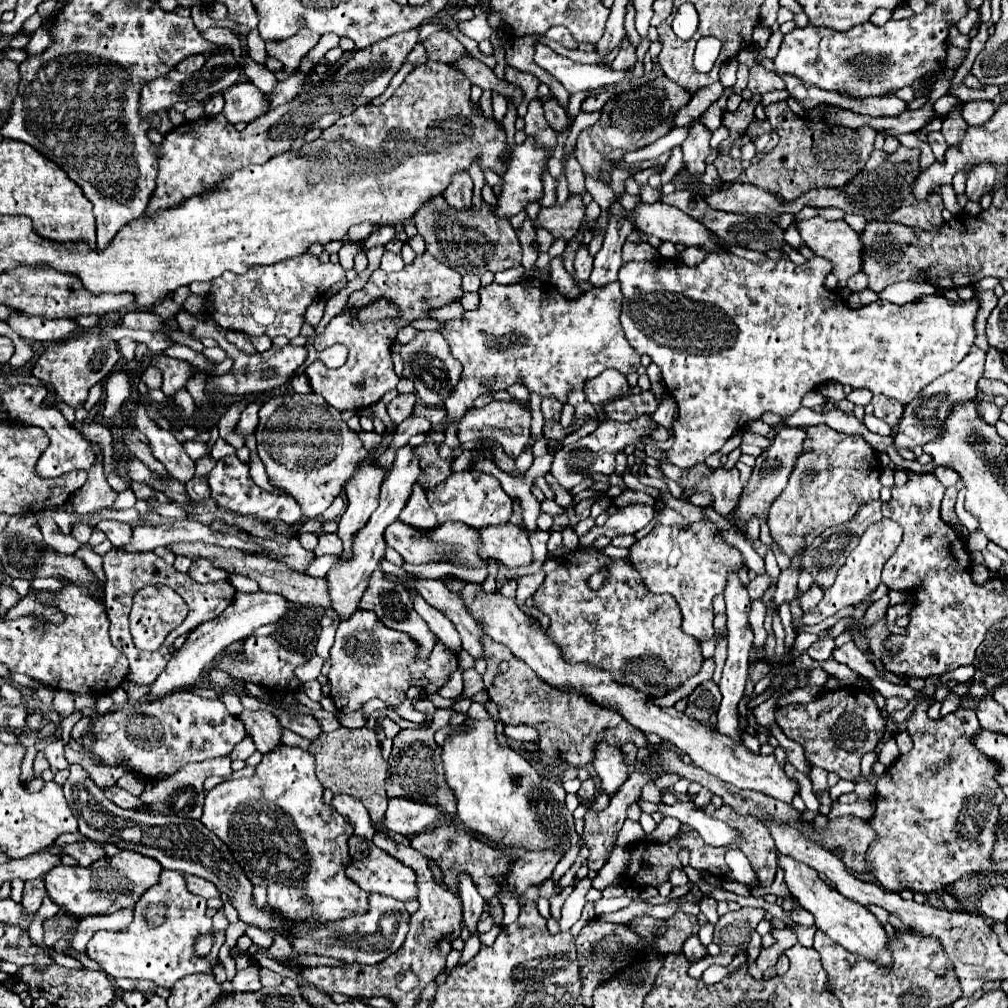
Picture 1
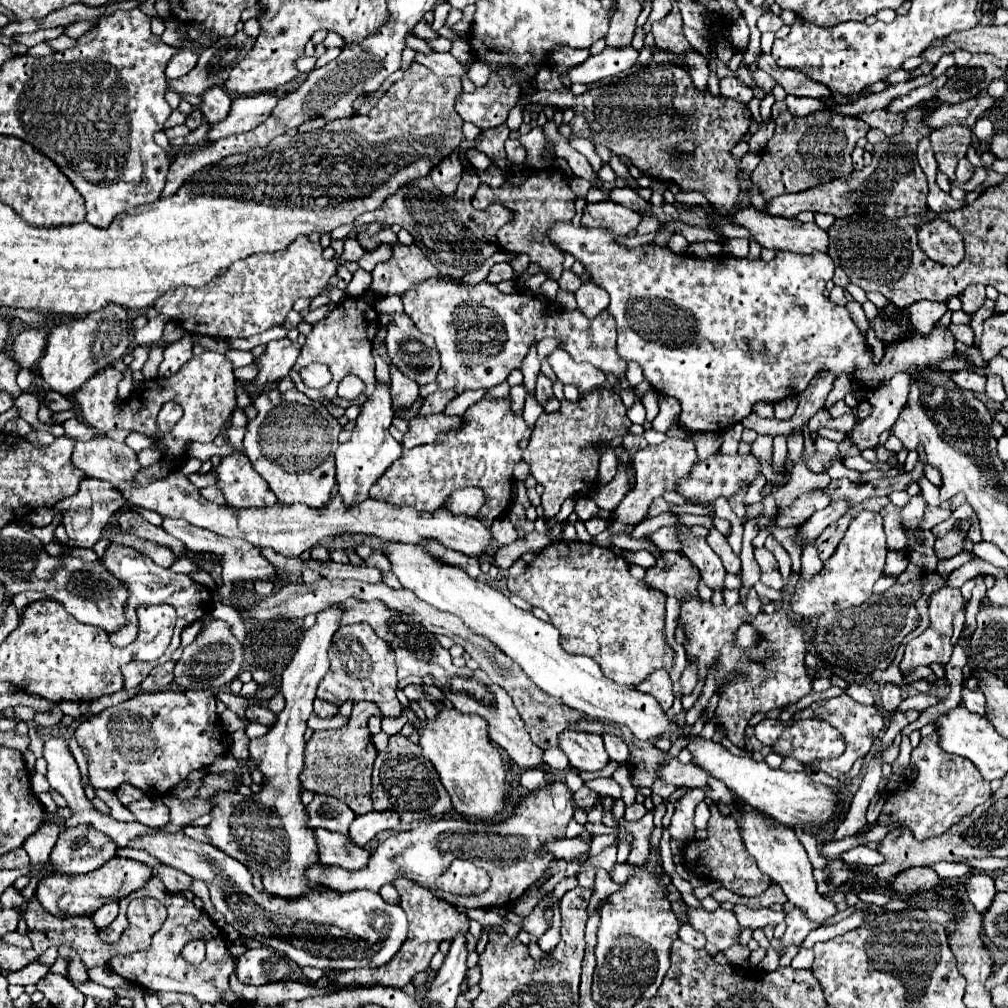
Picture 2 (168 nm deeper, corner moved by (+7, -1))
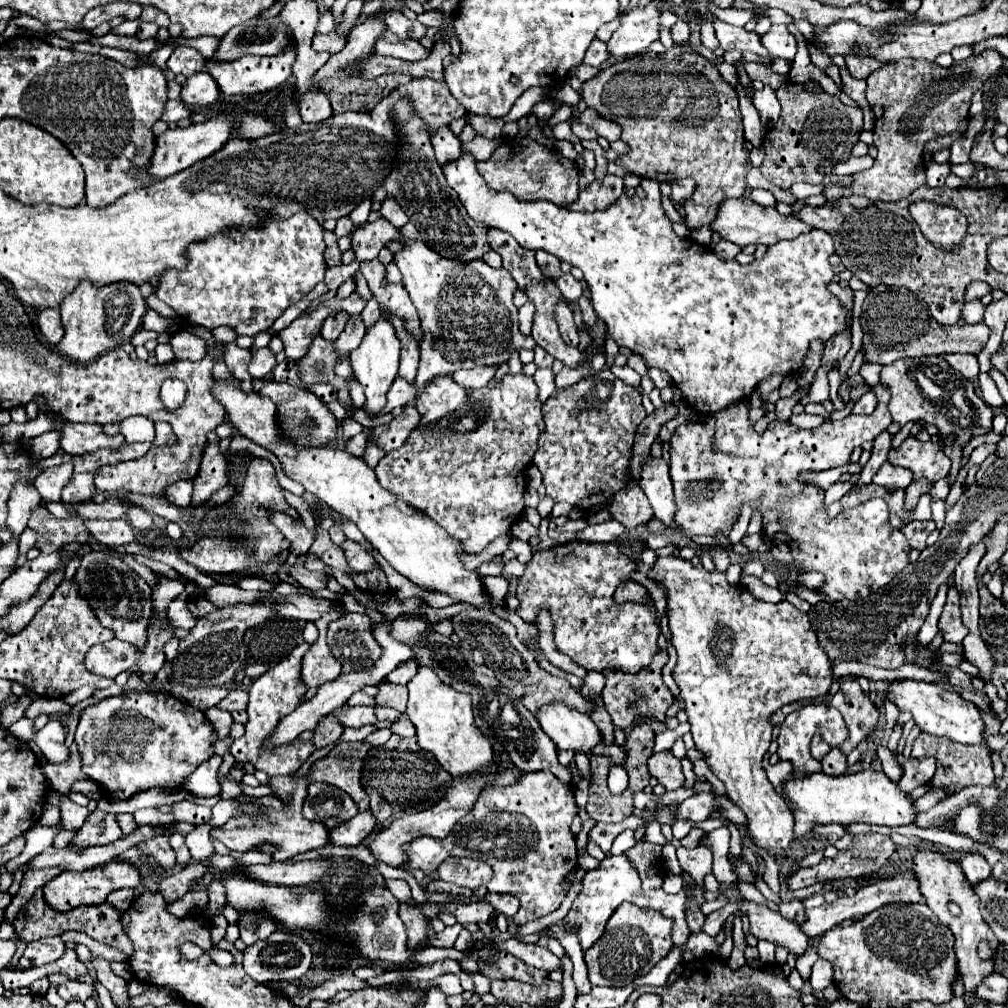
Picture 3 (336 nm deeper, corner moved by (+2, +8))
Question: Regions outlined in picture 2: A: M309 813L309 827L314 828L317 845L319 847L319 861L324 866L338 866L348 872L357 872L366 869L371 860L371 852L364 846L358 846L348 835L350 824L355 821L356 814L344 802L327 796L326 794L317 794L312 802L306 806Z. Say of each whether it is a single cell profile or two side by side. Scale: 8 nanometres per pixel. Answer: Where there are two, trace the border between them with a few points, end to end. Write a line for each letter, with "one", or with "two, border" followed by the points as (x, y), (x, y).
A: two, border (314, 829), (322, 827), (347, 835)

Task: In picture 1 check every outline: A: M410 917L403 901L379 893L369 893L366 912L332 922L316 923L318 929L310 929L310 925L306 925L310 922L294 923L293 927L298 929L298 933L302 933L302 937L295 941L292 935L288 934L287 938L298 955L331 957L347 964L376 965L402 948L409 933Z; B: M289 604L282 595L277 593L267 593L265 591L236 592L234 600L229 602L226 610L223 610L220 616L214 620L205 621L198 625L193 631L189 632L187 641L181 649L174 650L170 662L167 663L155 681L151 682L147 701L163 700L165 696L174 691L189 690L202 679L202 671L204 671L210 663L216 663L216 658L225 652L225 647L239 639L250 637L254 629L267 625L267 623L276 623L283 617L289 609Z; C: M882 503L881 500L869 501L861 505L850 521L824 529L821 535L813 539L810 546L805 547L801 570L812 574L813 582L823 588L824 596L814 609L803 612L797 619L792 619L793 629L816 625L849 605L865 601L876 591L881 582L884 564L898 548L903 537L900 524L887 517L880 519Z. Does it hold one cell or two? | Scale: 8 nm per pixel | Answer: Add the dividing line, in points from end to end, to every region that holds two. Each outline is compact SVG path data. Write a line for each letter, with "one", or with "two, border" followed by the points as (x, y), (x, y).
A: one
B: one
C: two, border (880, 519), (873, 522), (859, 536), (839, 567), (833, 582), (824, 590)

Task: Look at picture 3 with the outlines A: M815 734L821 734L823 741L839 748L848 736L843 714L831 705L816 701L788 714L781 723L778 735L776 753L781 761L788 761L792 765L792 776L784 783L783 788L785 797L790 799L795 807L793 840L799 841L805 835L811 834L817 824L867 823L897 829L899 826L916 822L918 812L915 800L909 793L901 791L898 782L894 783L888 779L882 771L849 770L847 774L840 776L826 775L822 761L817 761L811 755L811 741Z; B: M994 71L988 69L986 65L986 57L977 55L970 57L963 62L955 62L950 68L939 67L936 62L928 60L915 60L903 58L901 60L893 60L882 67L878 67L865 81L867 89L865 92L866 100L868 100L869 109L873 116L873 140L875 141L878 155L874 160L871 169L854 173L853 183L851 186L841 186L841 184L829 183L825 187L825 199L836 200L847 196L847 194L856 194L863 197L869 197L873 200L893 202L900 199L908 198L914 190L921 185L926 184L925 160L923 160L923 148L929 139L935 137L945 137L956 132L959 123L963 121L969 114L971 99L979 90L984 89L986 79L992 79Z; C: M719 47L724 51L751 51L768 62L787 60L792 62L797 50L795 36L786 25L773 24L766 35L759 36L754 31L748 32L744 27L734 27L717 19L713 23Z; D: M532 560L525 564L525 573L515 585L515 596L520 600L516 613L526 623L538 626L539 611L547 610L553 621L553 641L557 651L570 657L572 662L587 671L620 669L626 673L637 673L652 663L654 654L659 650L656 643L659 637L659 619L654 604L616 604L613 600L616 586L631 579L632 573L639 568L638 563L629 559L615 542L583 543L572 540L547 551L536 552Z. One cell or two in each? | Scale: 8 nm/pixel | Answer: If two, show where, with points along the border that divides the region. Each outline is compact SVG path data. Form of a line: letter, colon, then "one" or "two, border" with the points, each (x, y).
A: two, border (822, 772), (807, 775), (792, 776)
B: one
C: two, border (760, 36), (759, 43), (776, 60)
D: one

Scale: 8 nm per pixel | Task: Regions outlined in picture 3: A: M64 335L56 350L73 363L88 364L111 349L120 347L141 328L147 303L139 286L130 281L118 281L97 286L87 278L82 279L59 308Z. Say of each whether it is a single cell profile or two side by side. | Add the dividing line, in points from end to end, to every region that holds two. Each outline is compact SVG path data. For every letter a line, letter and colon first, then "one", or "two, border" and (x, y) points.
A: one

